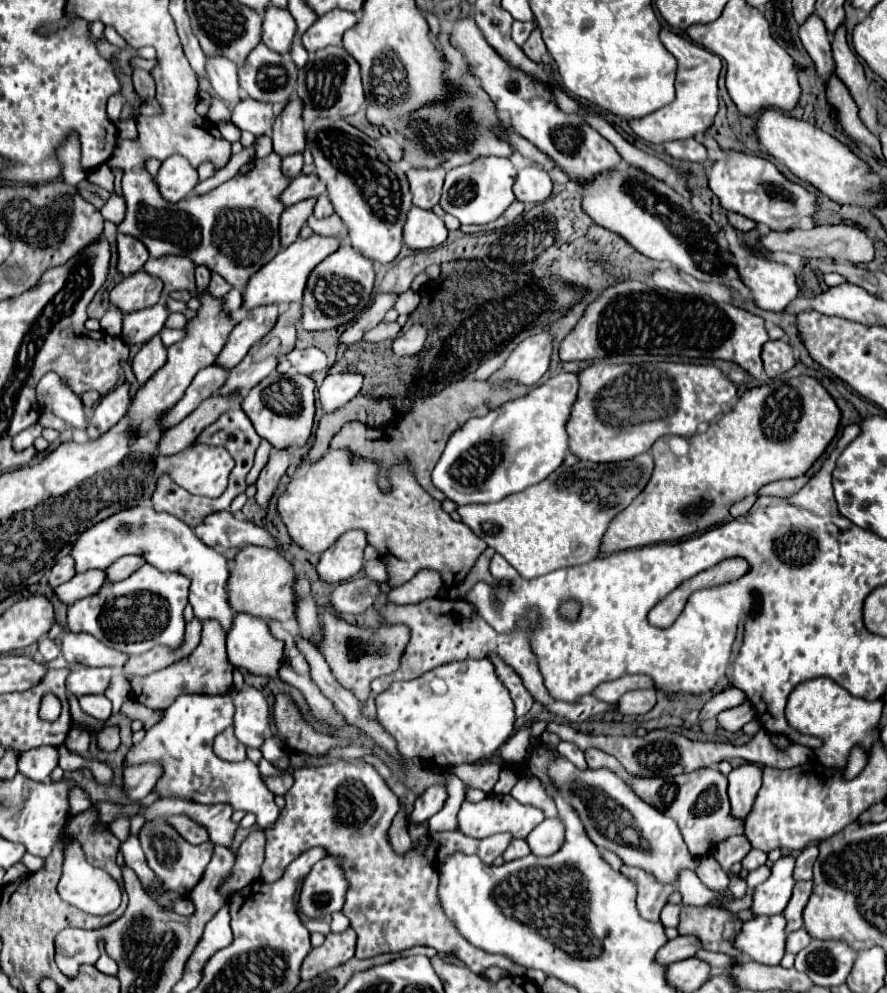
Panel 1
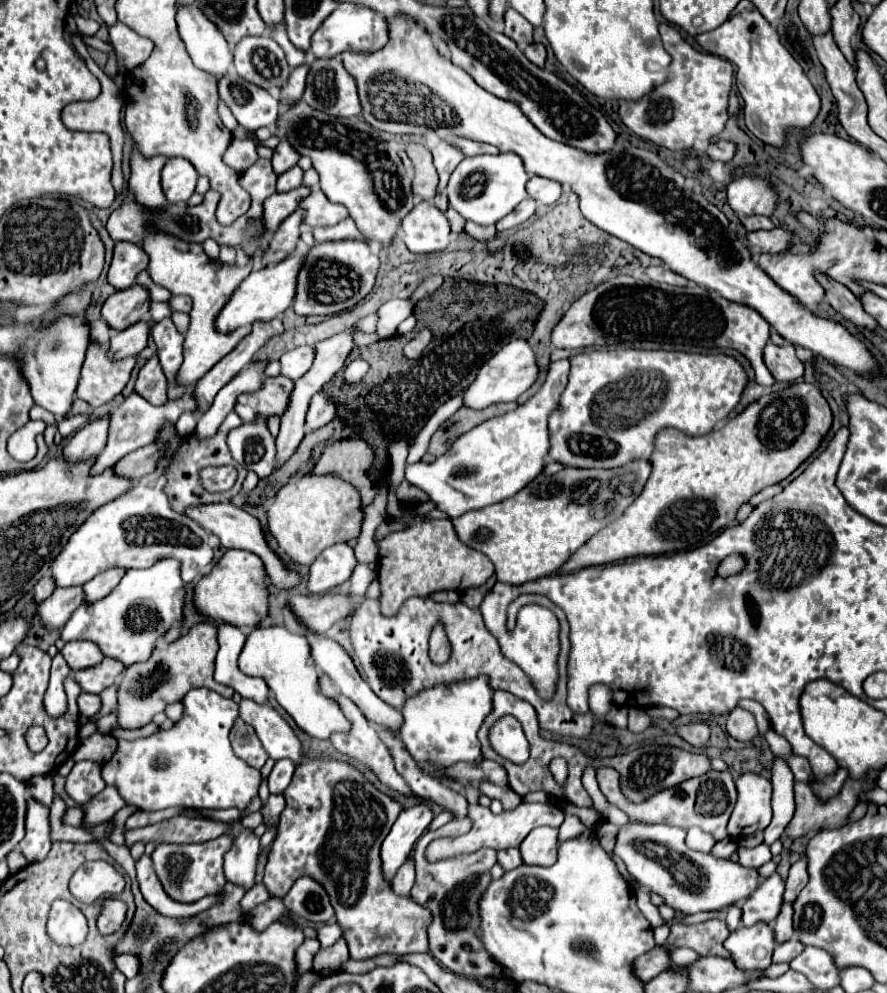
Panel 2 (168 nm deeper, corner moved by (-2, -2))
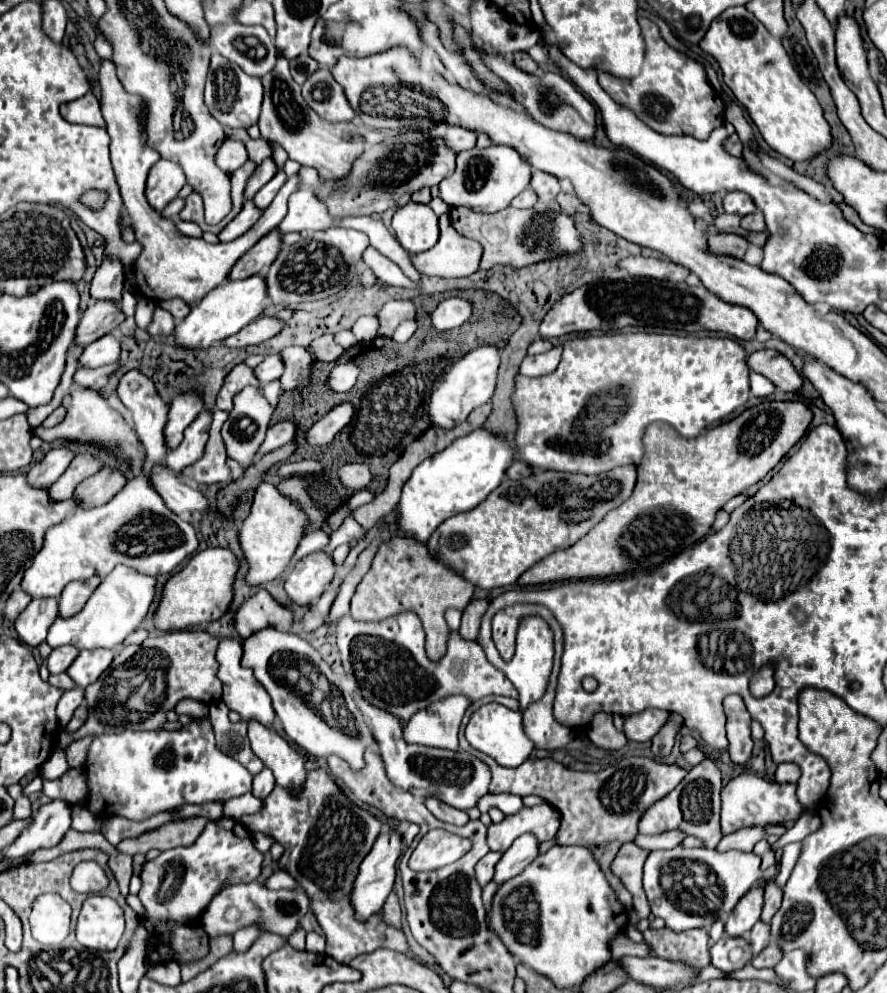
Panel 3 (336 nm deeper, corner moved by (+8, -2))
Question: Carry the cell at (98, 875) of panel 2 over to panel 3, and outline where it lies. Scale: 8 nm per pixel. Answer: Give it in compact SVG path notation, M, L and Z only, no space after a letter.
M82 861L74 867L70 887L76 893L102 893L108 887L108 877L96 861Z

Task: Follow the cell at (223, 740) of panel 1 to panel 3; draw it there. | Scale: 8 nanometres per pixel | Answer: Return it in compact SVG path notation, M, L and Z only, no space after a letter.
M222 701L210 703L210 721L216 733L218 749L238 763L242 763L252 775L260 773L264 769L264 763L258 761L258 757L250 749L250 741L246 735L246 721L232 723L228 719L228 707Z

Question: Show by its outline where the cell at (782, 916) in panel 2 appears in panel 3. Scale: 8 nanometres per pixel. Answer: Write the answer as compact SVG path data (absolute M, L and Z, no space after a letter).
M758 921L752 929L752 933L748 935L750 939L750 945L752 945L752 953L758 955L766 945L768 945L768 939L770 939L770 923L764 923L764 921Z

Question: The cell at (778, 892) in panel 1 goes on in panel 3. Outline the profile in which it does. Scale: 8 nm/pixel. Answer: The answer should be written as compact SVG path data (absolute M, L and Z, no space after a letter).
M762 887L750 889L750 893L746 893L746 897L742 897L742 901L738 901L738 905L734 907L732 917L726 919L726 933L730 937L746 935L760 919L762 901L764 901L764 889Z

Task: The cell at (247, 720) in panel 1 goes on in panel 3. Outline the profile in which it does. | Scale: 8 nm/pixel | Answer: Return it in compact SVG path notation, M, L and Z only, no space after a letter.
M248 721L248 737L252 751L268 769L272 769L276 785L288 789L298 789L302 785L306 779L302 755L284 737L260 721Z

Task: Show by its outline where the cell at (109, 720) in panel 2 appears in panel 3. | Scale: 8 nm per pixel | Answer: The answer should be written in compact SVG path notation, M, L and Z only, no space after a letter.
M88 735L88 737L84 737L84 739L74 741L74 743L68 747L66 755L68 755L68 765L70 765L70 767L84 767L86 759L88 759L88 749L90 749L90 743L92 743L92 741L94 741L94 735Z

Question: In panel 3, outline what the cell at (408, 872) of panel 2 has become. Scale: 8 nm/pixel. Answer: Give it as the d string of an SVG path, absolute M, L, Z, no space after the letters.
M394 891L388 895L388 899L386 899L382 911L384 911L384 919L386 919L390 925L394 925L394 927L402 927L402 921L400 921L400 917L402 917L400 901L398 901L398 897L396 897Z

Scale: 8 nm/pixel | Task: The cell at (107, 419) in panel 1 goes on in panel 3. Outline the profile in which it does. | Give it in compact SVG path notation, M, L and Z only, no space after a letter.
M68 445L50 449L40 463L36 463L28 471L28 481L34 487L50 487L54 481L60 479L60 475L68 469L68 465L74 459L74 451L70 451Z

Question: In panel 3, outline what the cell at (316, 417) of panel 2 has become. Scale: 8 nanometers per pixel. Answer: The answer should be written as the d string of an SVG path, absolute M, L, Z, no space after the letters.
M286 419L286 421L276 423L274 427L268 429L268 435L266 435L266 441L262 443L260 453L270 453L270 451L286 445L288 441L292 441L296 435L296 429L298 429L298 425L294 419Z

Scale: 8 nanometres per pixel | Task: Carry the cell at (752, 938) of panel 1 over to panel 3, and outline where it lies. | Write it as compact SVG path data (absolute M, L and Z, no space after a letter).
M724 935L722 939L718 939L712 945L710 955L712 955L712 965L726 971L726 973L738 971L738 969L742 969L744 965L748 965L752 961L750 943L744 937Z

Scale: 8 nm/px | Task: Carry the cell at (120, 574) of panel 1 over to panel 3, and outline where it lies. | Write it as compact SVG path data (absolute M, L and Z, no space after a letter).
M90 577L86 581L72 581L70 585L66 585L66 589L60 595L60 615L70 617L78 613L98 585L100 585L100 577Z

